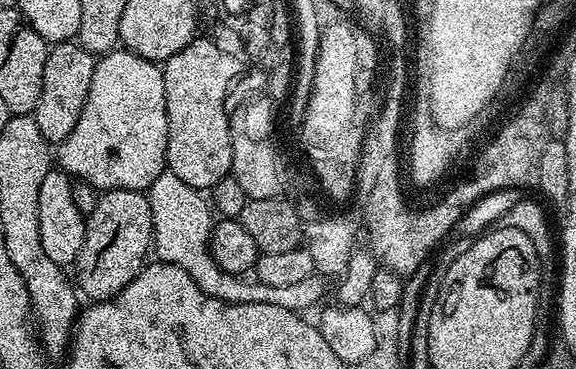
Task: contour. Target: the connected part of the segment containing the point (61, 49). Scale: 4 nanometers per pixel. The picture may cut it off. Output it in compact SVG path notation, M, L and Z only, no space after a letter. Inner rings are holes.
M73 40L59 41L47 52L44 83L32 114L36 127L40 127L40 135L44 135L46 141L60 143L72 135L72 127L76 127L88 99L95 60L95 54Z

